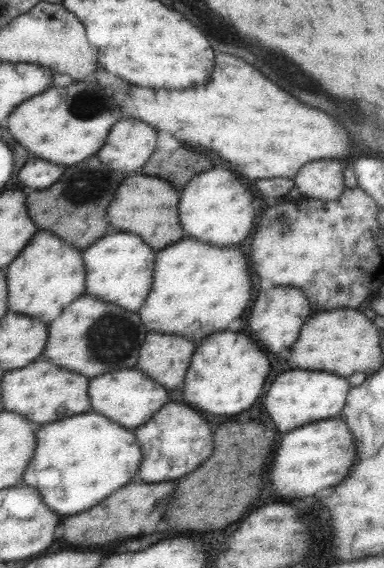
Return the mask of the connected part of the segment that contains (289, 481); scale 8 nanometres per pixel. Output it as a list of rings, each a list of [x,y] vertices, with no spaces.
[[[340,417],[323,419],[285,433],[275,451],[275,461],[271,463],[271,487],[279,497],[301,499],[343,482],[343,477],[347,477],[353,465],[353,459],[357,457],[355,441],[353,433]]]

